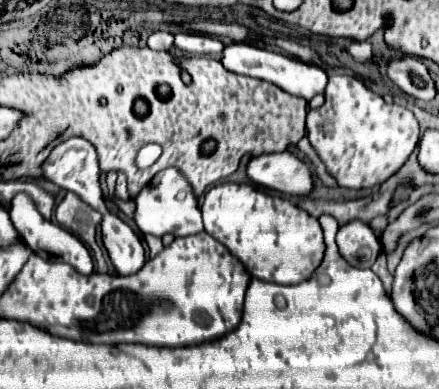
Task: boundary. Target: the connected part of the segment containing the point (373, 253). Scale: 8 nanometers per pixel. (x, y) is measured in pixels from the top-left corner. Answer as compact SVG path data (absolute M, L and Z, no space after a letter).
M352 220L338 230L336 236L342 258L354 268L370 268L382 250L380 240L374 236L368 224Z

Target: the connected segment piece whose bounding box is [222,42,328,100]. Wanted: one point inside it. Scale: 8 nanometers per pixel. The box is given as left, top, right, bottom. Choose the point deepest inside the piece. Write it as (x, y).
(296, 77)

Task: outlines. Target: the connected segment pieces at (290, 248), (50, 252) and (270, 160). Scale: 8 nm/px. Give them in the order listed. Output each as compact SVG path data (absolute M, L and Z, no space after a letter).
M222 182L208 190L200 206L204 230L222 242L250 272L252 278L298 284L312 276L324 256L322 228L316 218L284 198L270 196L252 184Z
M16 194L16 198L12 200L10 206L12 206L10 208L12 224L18 230L18 234L20 234L20 230L24 230L24 242L26 242L26 246L30 246L32 252L36 252L38 256L48 258L48 260L62 260L62 262L74 266L82 274L92 274L94 272L94 262L92 262L92 256L90 256L88 248L72 232L66 232L58 224L52 224L52 222L44 220L40 216L40 212L36 210L34 202L26 194Z
M292 152L252 158L248 162L248 178L264 188L290 196L308 196L314 192L314 180L308 166Z

